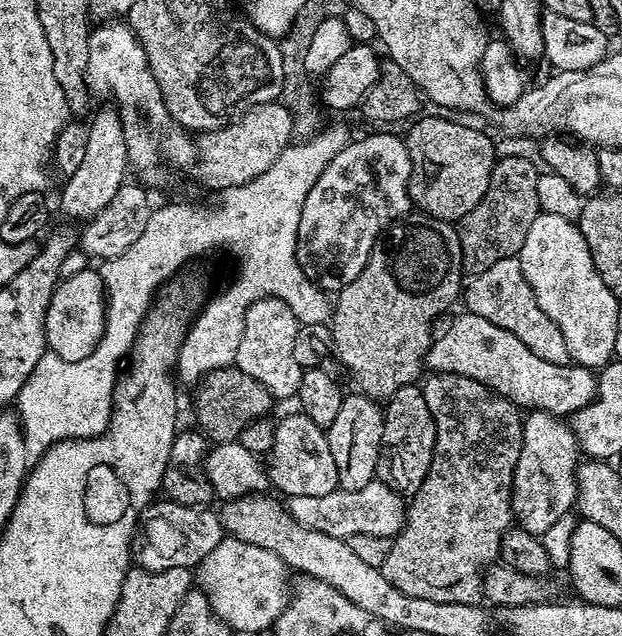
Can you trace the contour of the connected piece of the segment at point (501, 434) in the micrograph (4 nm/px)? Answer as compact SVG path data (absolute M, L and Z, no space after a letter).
M441 371L427 377L422 390L430 417L434 417L434 457L422 485L407 504L403 528L392 539L390 553L386 553L386 561L382 561L379 569L394 589L410 597L422 597L422 601L476 603L482 595L486 565L499 560L503 534L514 523L512 478L522 449L522 411L506 397L470 377Z

